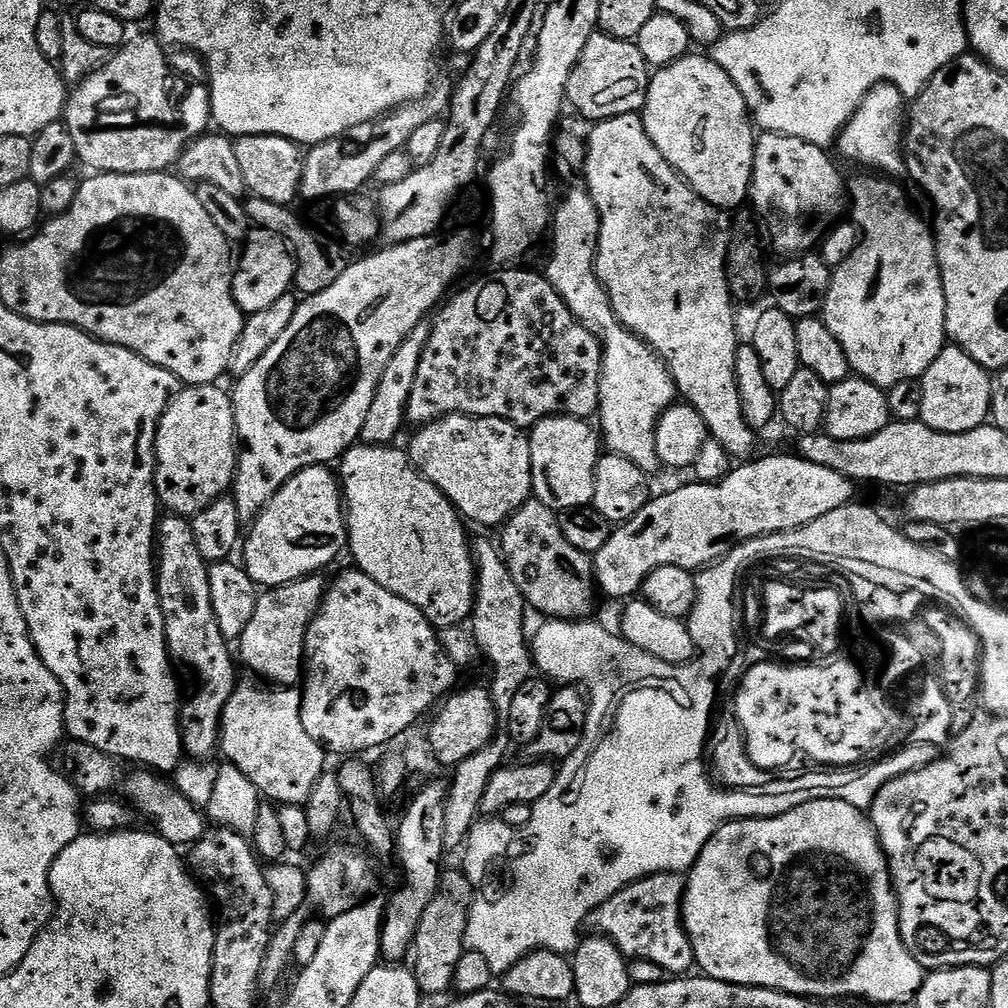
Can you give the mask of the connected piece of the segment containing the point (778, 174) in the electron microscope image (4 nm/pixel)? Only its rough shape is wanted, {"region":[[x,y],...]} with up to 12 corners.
{"region":[[756,137],[750,204],[777,257],[811,253],[846,180],[802,138]]}

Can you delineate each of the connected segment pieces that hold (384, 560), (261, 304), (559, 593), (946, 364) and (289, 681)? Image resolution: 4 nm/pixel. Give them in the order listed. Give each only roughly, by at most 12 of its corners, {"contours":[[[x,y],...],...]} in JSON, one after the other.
{"contours":[[[403,447],[338,461],[355,567],[463,625],[474,552]],[[249,231],[232,277],[246,314],[289,295],[298,271],[287,243]],[[533,498],[504,521],[498,547],[525,605],[586,620],[593,557],[566,542]],[[945,346],[919,382],[921,424],[946,434],[989,419],[993,377]],[[320,574],[257,595],[238,660],[276,686],[301,683]]]}

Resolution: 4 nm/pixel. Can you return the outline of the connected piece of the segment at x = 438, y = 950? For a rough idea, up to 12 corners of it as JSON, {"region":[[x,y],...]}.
{"region":[[445,871],[414,945],[421,993],[452,988],[472,884]]}

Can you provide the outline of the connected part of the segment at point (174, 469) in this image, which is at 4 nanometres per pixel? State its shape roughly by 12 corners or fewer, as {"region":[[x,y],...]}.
{"region":[[181,387],[156,425],[161,509],[191,518],[236,477],[232,397]]}

